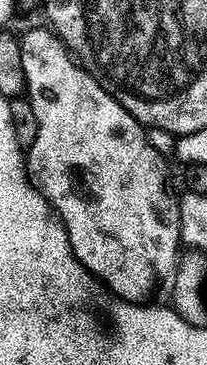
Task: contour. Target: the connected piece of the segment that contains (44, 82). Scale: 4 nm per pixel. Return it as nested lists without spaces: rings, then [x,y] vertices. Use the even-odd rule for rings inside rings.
[[[30,29],[21,34],[20,40],[25,96],[32,103],[32,111],[36,111],[38,124],[36,143],[24,157],[30,183],[41,189],[58,214],[74,258],[105,288],[107,285],[115,298],[141,302],[177,269],[182,245],[178,201],[166,186],[166,161],[146,138],[143,125],[100,87],[94,74],[82,68],[53,29]]]

